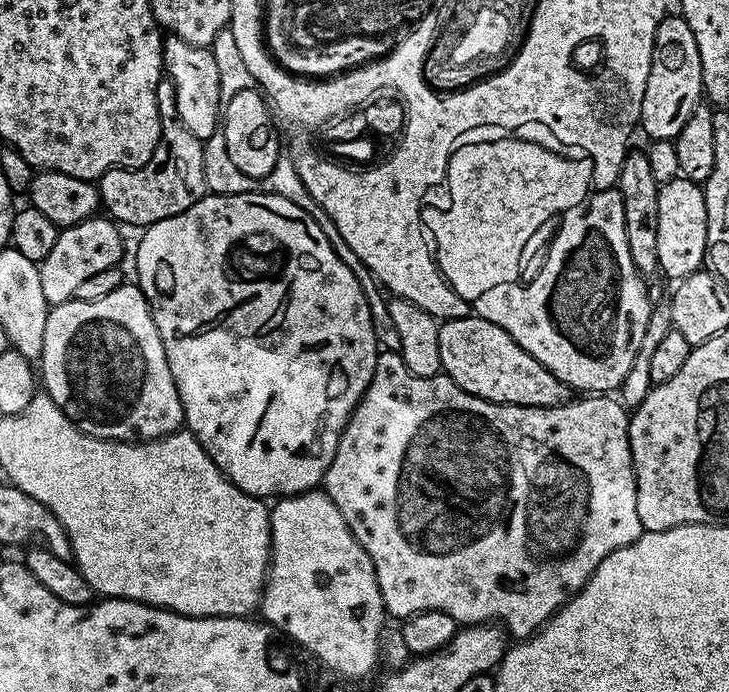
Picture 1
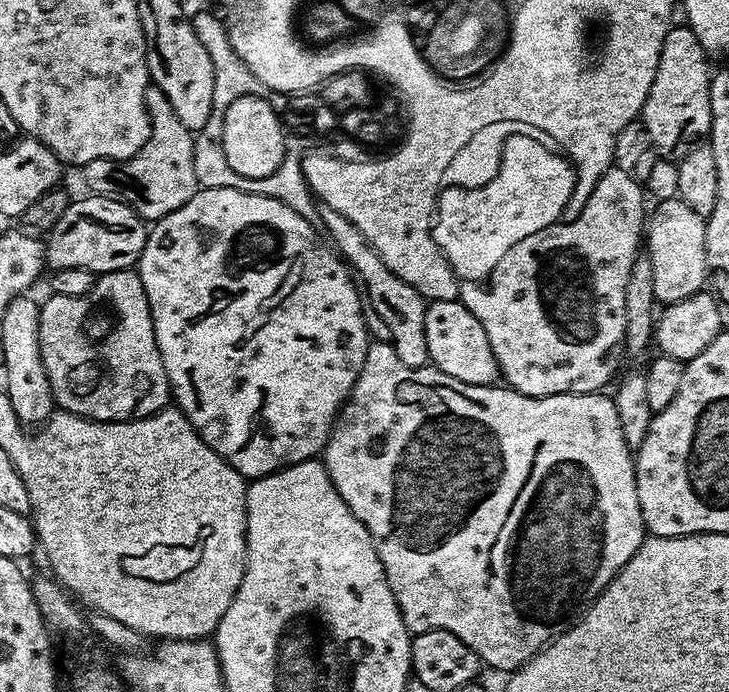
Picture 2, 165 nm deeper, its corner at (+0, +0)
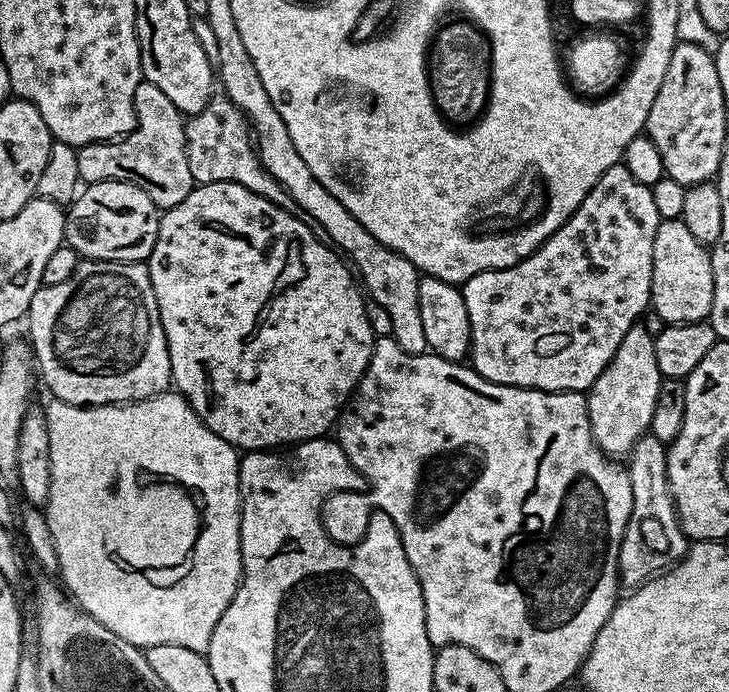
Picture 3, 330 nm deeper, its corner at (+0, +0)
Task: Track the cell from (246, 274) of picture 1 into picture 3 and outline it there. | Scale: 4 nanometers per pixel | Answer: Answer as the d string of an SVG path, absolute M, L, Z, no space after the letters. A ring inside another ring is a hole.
M214 182L193 187L191 194L178 202L178 206L167 209L161 215L158 238L146 263L150 282L154 286L154 298L158 302L162 330L168 343L172 384L175 391L196 411L198 418L202 418L206 427L218 434L218 438L230 442L237 450L258 452L276 450L281 446L295 446L303 440L319 440L333 431L344 405L348 403L356 390L356 384L368 368L374 343L372 327L364 309L365 297L358 287L357 277L335 247L329 246L317 233L298 222L298 218L286 214L286 210L246 190L241 184Z

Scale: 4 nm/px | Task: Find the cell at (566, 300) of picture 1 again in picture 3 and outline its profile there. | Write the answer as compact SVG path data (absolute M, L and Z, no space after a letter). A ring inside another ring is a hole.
M618 163L598 178L577 212L576 219L535 260L500 275L474 274L462 285L470 318L470 364L482 378L515 388L537 388L539 392L587 393L614 358L626 330L649 310L654 234L658 234L661 222L651 187L640 184L623 163Z

